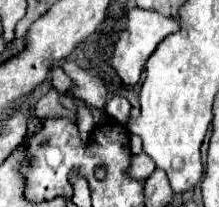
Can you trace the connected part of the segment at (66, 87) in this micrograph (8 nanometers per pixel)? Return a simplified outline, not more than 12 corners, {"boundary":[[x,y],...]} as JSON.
{"boundary":[[53,69],[53,87],[57,91],[71,91],[73,81],[61,69]]}

